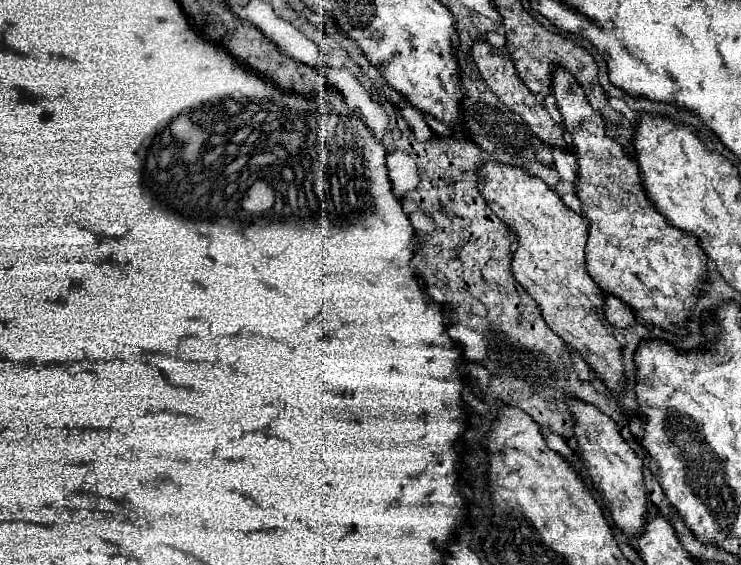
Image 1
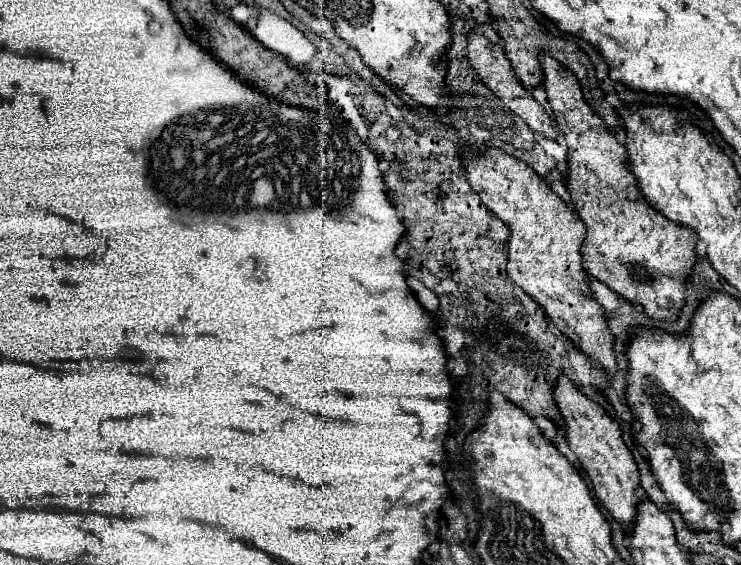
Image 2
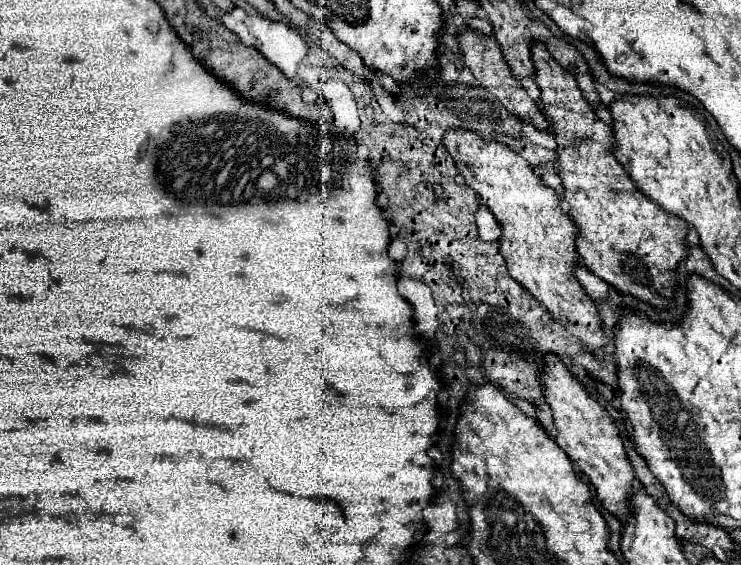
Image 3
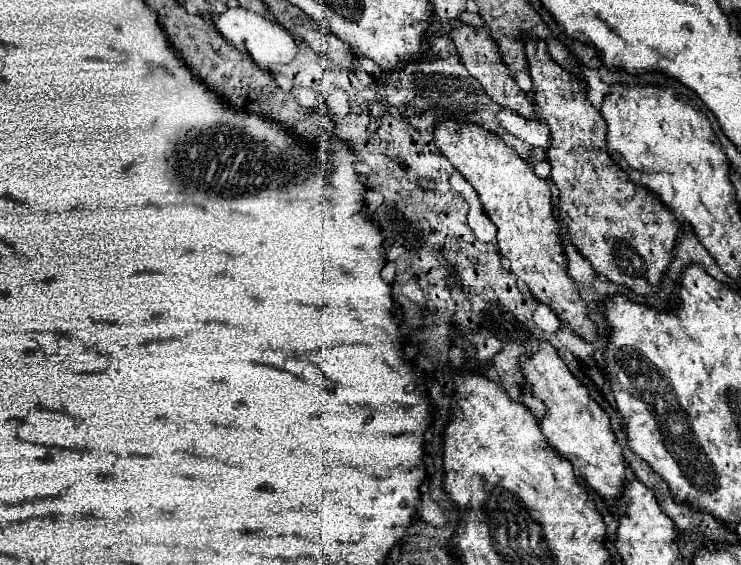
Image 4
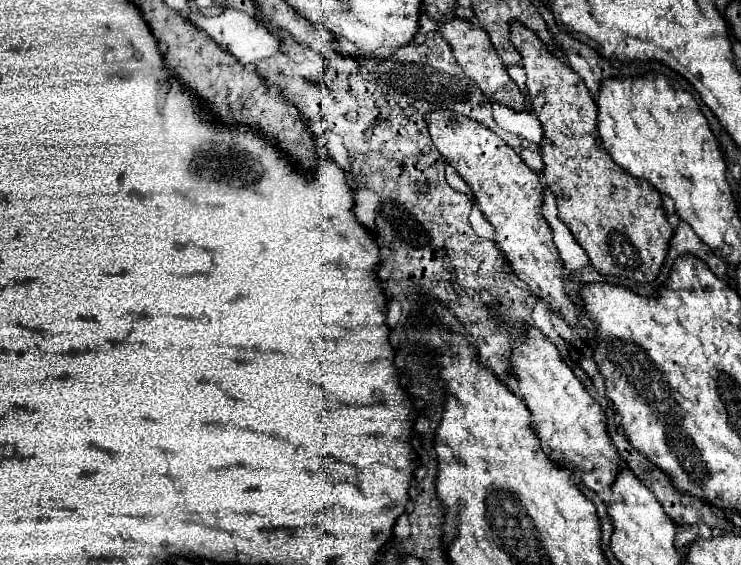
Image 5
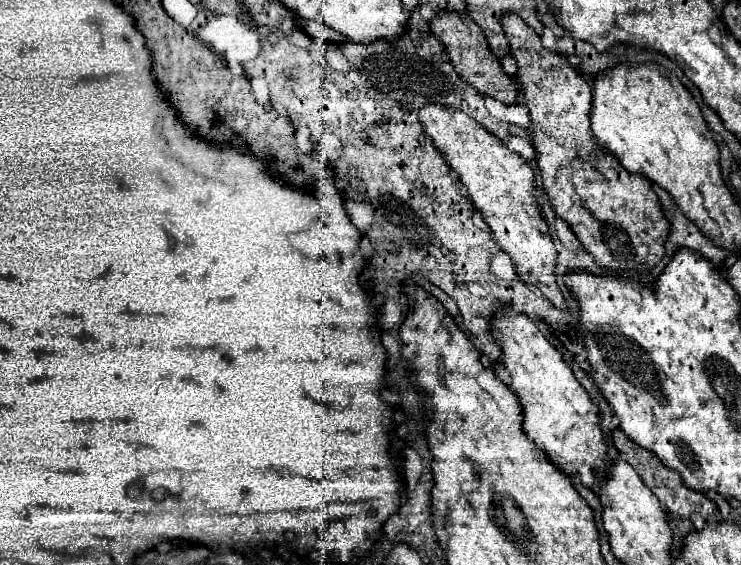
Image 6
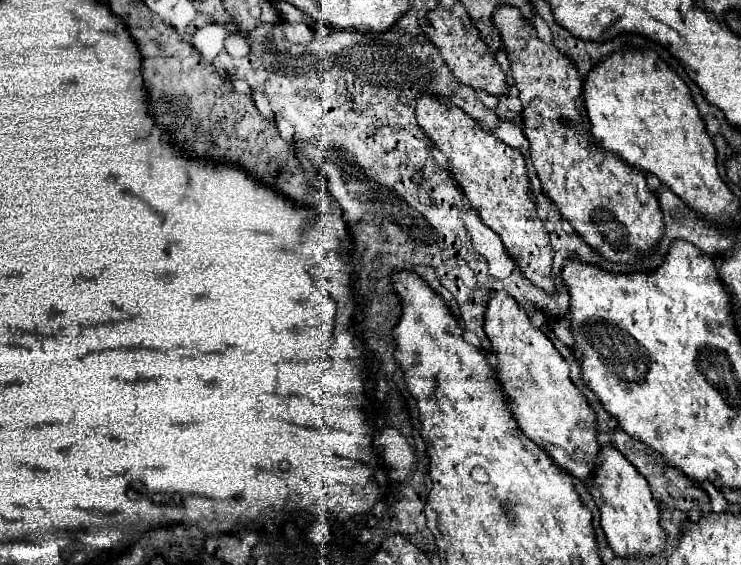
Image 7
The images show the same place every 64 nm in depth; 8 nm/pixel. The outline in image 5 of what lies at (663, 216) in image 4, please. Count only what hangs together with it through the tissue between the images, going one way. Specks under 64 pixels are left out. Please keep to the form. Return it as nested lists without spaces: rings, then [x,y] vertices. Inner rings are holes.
[[[512,22],[510,40],[522,54],[522,68],[528,76],[526,88],[530,92],[532,110],[542,122],[544,140],[540,144],[540,154],[544,158],[544,182],[556,194],[558,200],[558,218],[568,226],[576,242],[588,254],[592,266],[604,276],[616,276],[622,280],[636,280],[640,284],[652,282],[668,254],[668,242],[674,234],[672,224],[668,222],[662,196],[648,182],[632,178],[626,174],[604,150],[600,134],[596,132],[596,104],[588,94],[584,80],[564,62],[554,60],[550,52],[544,50],[544,42],[520,22]]]

